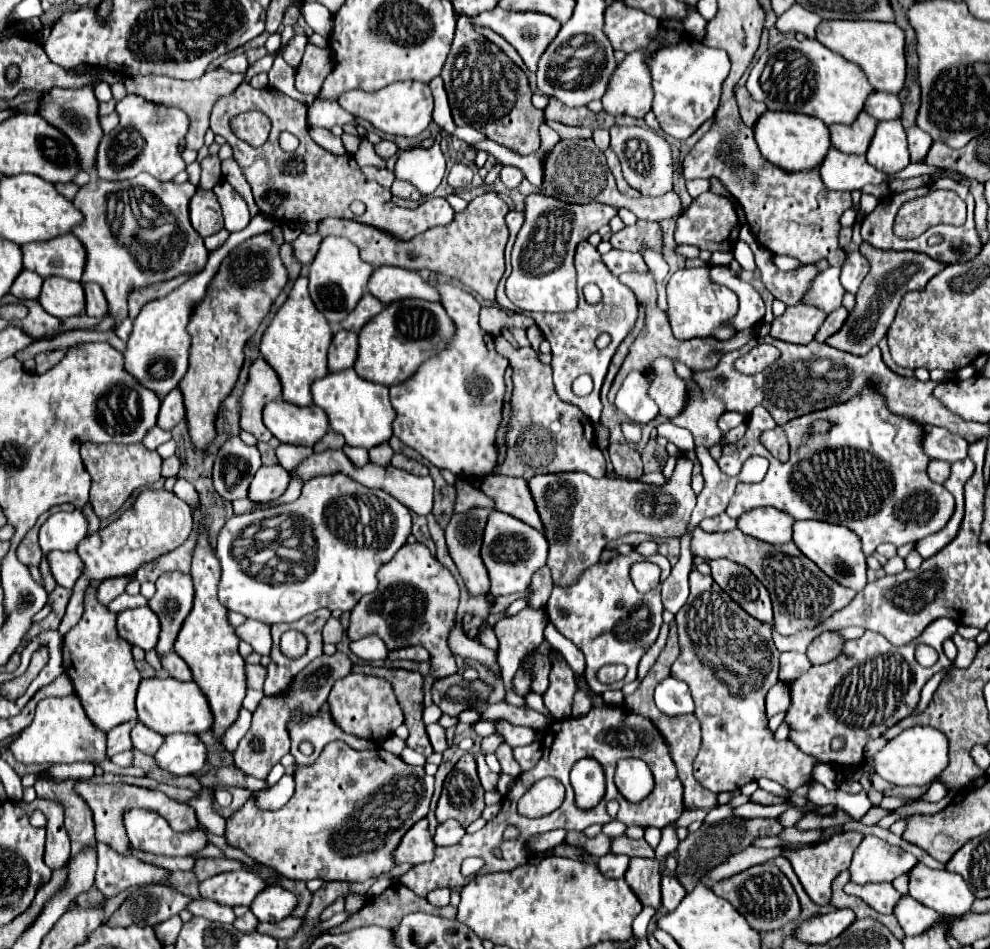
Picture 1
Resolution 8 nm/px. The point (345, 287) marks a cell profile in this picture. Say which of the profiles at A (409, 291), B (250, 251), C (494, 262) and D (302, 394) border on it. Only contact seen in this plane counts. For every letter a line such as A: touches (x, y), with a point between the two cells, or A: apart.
A: touches (368, 279)
B: apart
C: touches (349, 241)
D: touches (323, 315)

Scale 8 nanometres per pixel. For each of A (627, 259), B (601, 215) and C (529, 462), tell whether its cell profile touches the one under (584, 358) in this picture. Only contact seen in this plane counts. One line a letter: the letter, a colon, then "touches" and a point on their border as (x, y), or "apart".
A: touches (607, 267)
B: touches (576, 288)
C: touches (553, 383)

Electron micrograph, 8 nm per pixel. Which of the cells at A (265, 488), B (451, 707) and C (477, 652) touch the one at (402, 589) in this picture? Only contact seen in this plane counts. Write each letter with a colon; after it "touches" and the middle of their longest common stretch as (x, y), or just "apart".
A: apart
B: touches (447, 675)
C: touches (448, 641)

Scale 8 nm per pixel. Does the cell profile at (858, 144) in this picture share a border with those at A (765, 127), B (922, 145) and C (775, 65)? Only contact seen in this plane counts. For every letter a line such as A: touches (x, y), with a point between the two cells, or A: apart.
A: touches (829, 137)
B: apart
C: touches (847, 124)

